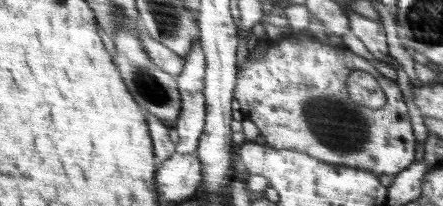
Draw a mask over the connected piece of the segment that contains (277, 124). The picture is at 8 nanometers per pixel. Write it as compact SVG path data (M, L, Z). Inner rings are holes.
M295 32L295 37L288 35L287 37L282 37L276 42L273 42L265 52L263 56L255 58L253 53L249 53L247 58L239 65L239 83L235 87L235 101L239 102L239 109L244 117L244 119L250 119L255 123L260 131L261 137L265 138L266 144L272 148L278 148L279 150L294 150L305 153L309 156L314 156L323 162L330 164L342 164L346 167L358 168L359 170L366 170L367 172L373 172L375 175L381 177L383 173L399 173L406 170L407 167L411 166L413 159L415 157L415 137L413 137L413 129L411 129L411 119L409 119L409 113L407 113L407 107L405 107L405 101L401 97L401 91L397 87L396 81L391 81L390 78L385 79L367 59L351 53L351 50L347 47L330 46L320 43L315 40L315 37L311 35L303 35L299 32ZM351 71L361 71L363 73L369 73L373 75L375 79L379 82L381 91L385 96L384 105L379 109L371 109L366 105L361 105L357 102L351 100L349 96L349 90L347 90L347 77Z

